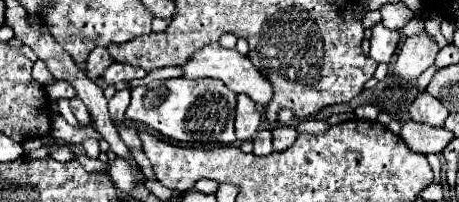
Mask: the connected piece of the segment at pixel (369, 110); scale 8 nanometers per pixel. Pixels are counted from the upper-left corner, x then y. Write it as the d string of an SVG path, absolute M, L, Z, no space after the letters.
M361 105L355 109L355 117L363 119L363 121L375 121L377 119L377 109L373 105Z

